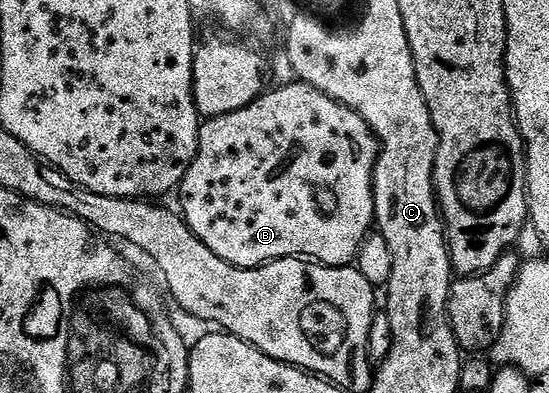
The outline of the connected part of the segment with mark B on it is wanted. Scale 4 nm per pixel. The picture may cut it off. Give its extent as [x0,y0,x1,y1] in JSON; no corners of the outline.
[176,84,380,267]

